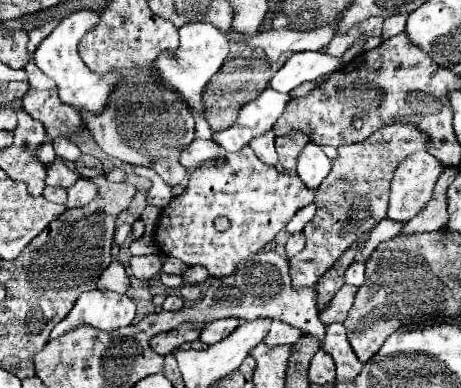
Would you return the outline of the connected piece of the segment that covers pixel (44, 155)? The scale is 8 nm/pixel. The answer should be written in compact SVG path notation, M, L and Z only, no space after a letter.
M47 141L47 143L43 143L39 149L37 149L37 157L39 157L39 161L45 165L45 167L49 167L53 161L55 161L55 151L53 151L53 145Z

